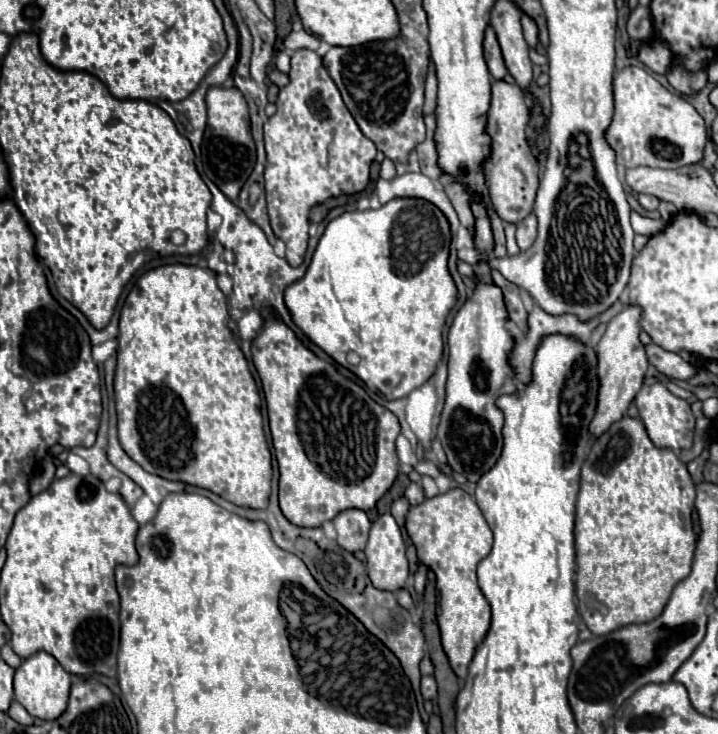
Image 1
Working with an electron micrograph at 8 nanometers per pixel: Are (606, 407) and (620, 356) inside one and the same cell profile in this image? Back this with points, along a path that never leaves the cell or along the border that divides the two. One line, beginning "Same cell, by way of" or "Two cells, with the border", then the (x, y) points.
Same cell, by way of (619, 382)

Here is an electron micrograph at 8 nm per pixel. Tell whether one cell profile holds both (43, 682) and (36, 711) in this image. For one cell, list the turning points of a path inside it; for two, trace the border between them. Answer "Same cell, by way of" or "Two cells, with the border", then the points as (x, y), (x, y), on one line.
Same cell, by way of (38, 697)

